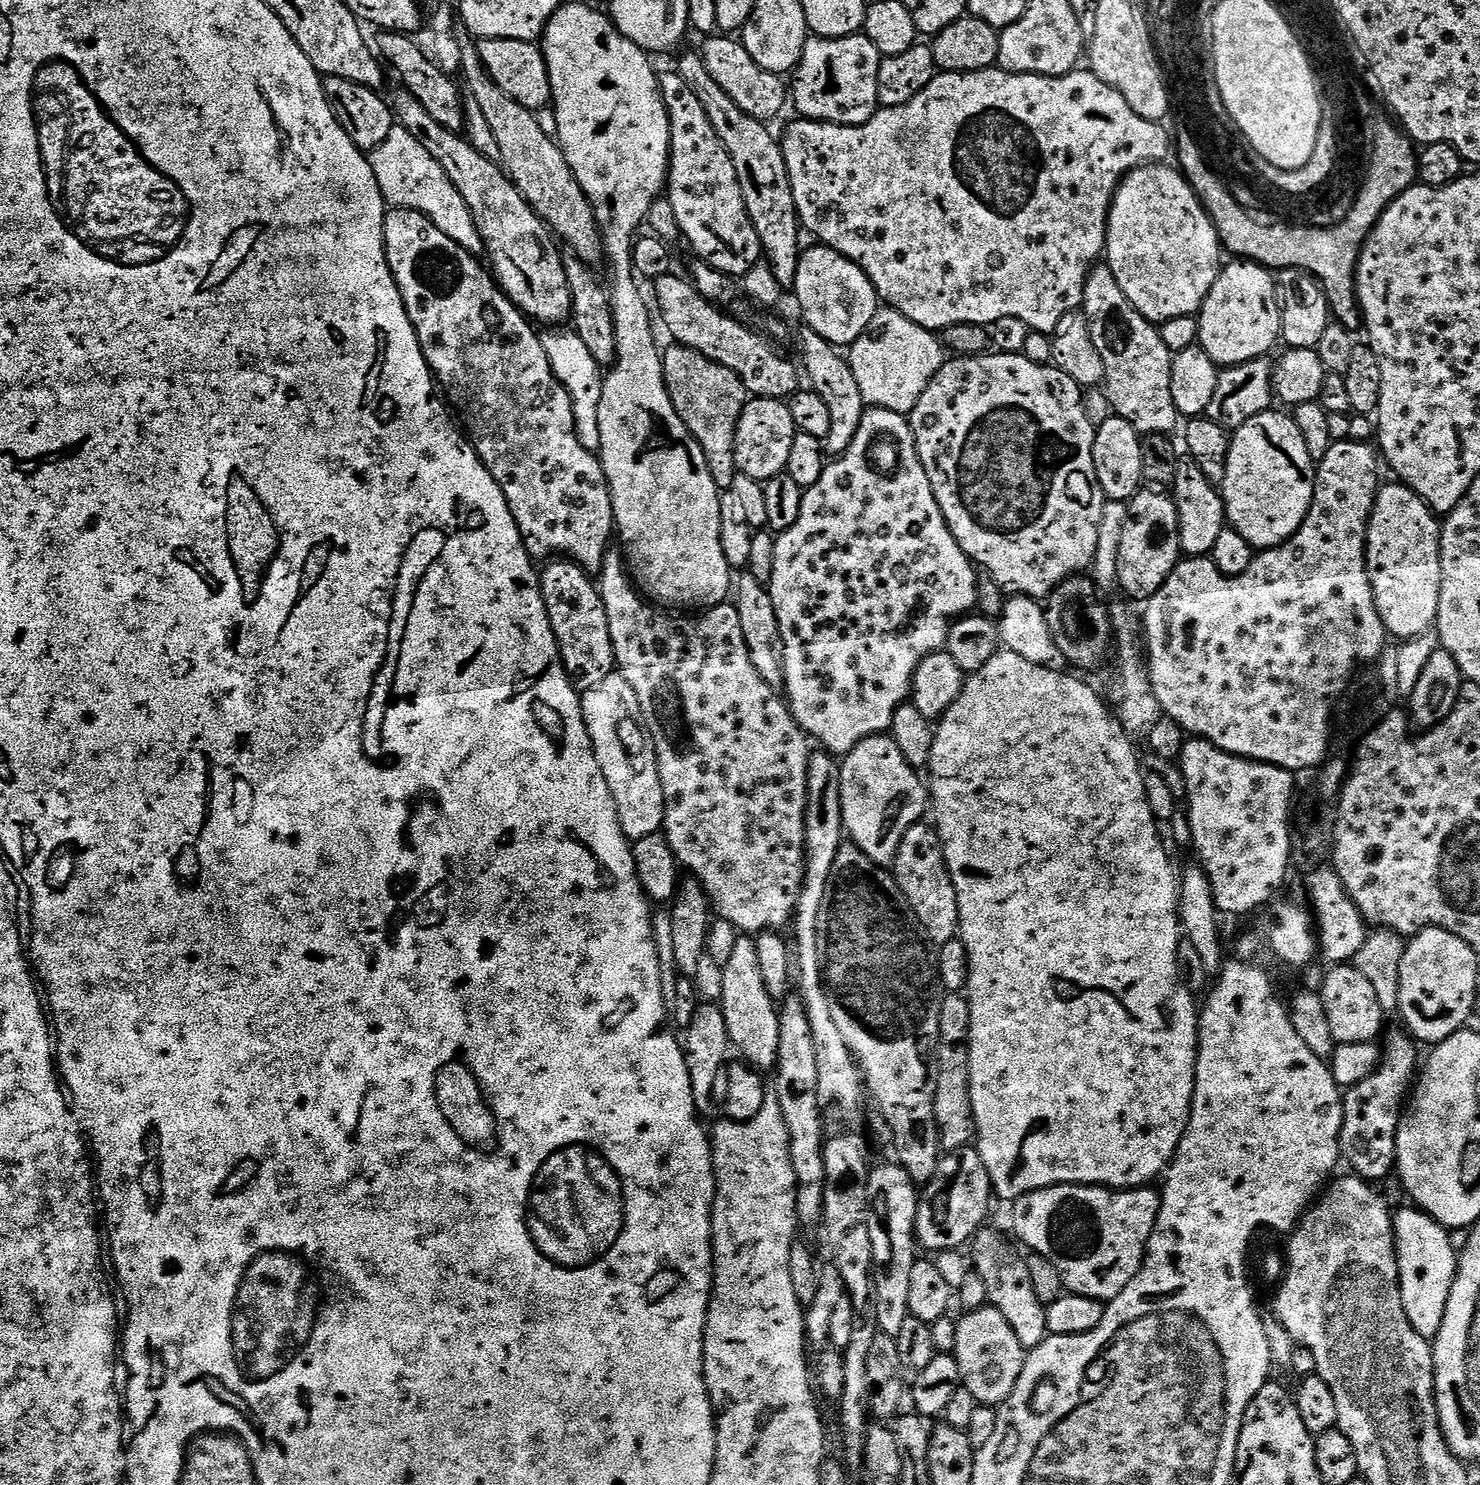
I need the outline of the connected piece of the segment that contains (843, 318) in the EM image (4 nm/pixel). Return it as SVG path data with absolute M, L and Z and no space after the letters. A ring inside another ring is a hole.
M815 247L801 253L792 287L804 316L803 323L834 347L851 347L869 328L870 321L858 320L858 304L862 302L854 300L856 296L852 296L850 292L854 292L854 288L873 288L873 283L858 265L850 263L834 249Z

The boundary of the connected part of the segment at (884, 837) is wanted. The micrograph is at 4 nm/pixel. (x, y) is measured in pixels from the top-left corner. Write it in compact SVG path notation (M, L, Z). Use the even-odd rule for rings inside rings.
M883 734L868 737L862 740L854 749L843 757L844 765L839 765L838 782L840 778L840 813L839 819L843 821L843 831L850 837L857 849L863 852L869 860L881 866L888 866L895 861L902 850L900 844L909 839L912 827L923 818L924 812L930 808L930 792L920 781L921 773L913 768L911 762L904 756L902 750L896 745L891 735Z

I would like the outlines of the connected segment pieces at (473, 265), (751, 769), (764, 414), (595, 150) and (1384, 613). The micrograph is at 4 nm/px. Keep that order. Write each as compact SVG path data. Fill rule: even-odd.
M389 207L385 214L385 250L388 255L388 265L404 299L408 317L418 334L418 344L422 346L422 354L426 358L428 369L431 370L442 392L444 388L445 394L443 393L443 395L446 397L447 403L455 411L456 408L460 411L460 416L464 419L465 426L468 427L466 432L470 437L470 443L480 455L480 461L484 463L486 470L494 478L494 482L504 491L504 504L512 511L509 512L510 519L520 527L521 536L531 545L531 555L539 558L539 556L548 556L551 552L557 552L555 554L557 557L571 560L589 574L602 571L604 559L608 556L608 543L611 542L616 527L607 476L604 473L600 456L595 451L587 449L579 440L579 434L576 433L575 403L562 381L555 376L546 350L543 348L541 337L531 328L533 325L530 323L529 317L525 316L501 292L500 285L494 279L493 273L485 265L484 269L475 255L467 252L458 242L454 242L453 238L448 238L446 234L438 230L431 218L422 213L415 212L413 209Z
M872 408L871 412L865 416L853 438L848 451L835 462L825 465L822 476L817 484L807 489L803 493L800 517L796 524L790 526L785 532L779 533L776 539L776 565L772 568L772 586L770 592L775 597L777 622L780 624L780 643L782 651L782 662L784 658L784 676L788 679L788 700L792 703L792 712L796 715L796 720L792 716L789 708L783 700L776 694L775 690L764 681L764 676L759 672L757 661L743 637L742 624L739 621L739 610L734 609L734 636L732 636L732 650L724 654L724 660L716 660L716 670L722 670L722 676L716 678L712 702L716 698L716 712L712 712L712 738L716 738L716 762L712 766L720 766L720 782L724 788L732 792L728 796L730 804L722 804L724 810L734 810L738 818L748 818L752 829L764 829L765 834L792 834L800 840L800 847L807 848L807 827L806 810L810 808L809 799L809 774L810 757L812 748L809 748L809 737L802 727L806 724L820 724L820 728L828 728L828 720L812 720L812 716L844 716L844 720L852 720L856 712L864 712L864 704L880 704L880 729L883 733L889 730L884 727L887 724L891 729L892 723L888 716L895 718L895 712L901 705L909 699L912 690L912 679L918 670L921 662L934 654L943 651L948 643L948 634L951 630L952 621L971 613L978 600L978 580L976 578L977 569L967 554L957 545L957 540L953 532L949 529L945 516L938 506L937 499L934 498L933 487L930 484L929 475L925 473L924 463L920 460L916 452L916 440L913 437L911 421L907 415L892 412L886 408ZM880 437L888 437L895 440L901 450L903 462L900 471L895 474L882 473L871 465L868 453L871 451L875 440Z
M749 399L736 430L735 458L732 461L735 471L757 484L765 484L785 473L797 433L791 407L783 399Z
M561 3L558 11L549 18L547 26L544 28L542 37L542 51L544 61L550 74L550 86L552 87L552 104L556 108L556 130L555 139L564 151L566 162L572 167L582 190L588 196L589 202L596 214L596 220L600 227L600 235L603 237L604 247L612 248L612 256L616 256L616 264L628 264L628 253L633 250L633 245L638 239L640 223L652 212L652 207L656 204L656 199L663 197L666 192L668 182L668 166L670 163L670 153L672 150L672 131L668 121L668 111L664 105L664 99L660 93L660 82L657 69L652 69L649 53L639 48L634 42L628 39L616 29L612 22L611 15L599 12L596 8L591 8L588 4L568 4Z
M1399 482L1385 483L1376 494L1376 505L1368 519L1368 577L1372 583L1372 593L1376 599L1376 609L1393 637L1401 636L1401 641L1410 641L1431 629L1436 623L1440 609L1440 591L1444 581L1444 571L1440 561L1441 521L1437 513L1414 490Z

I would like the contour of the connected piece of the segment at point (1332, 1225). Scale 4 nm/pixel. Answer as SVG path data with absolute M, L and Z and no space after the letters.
M1347 1174L1341 1180L1333 1179L1323 1189L1322 1195L1304 1213L1299 1224L1287 1237L1286 1262L1296 1264L1296 1276L1304 1276L1304 1268L1388 1268L1399 1272L1396 1252L1396 1236L1393 1232L1393 1213L1388 1213L1388 1204L1375 1192L1373 1185L1355 1174Z

